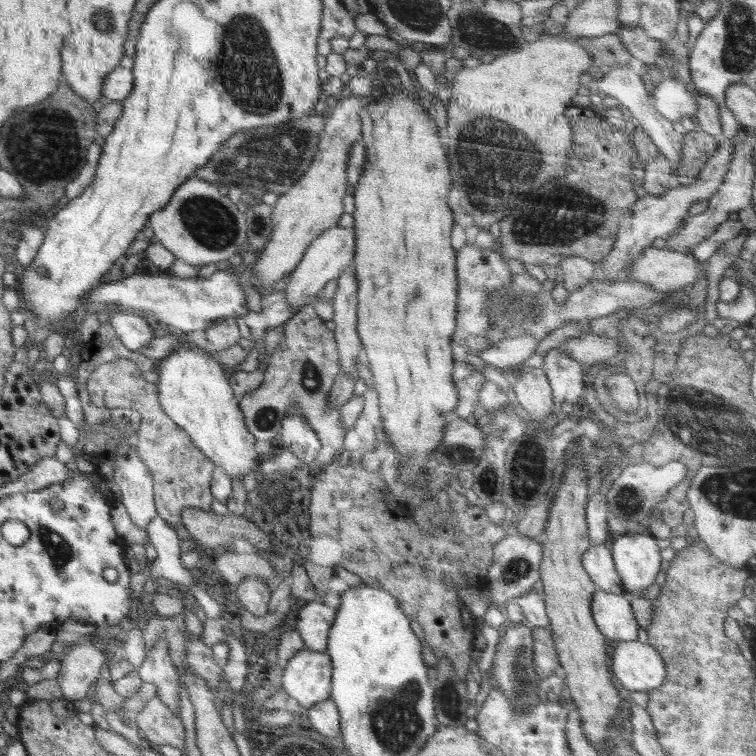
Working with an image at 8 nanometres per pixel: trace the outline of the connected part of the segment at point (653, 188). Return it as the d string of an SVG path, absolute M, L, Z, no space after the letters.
M658 152L654 160L643 163L644 177L640 184L648 195L662 196L672 188L672 172L668 158Z

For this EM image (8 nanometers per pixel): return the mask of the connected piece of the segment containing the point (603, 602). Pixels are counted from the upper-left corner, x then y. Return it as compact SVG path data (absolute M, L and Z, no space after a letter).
M598 590L592 594L592 616L598 630L609 639L638 640L640 625L636 623L630 597Z

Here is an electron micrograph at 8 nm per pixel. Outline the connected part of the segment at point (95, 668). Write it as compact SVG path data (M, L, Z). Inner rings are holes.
M92 642L69 646L62 655L56 678L63 699L76 702L91 695L93 684L101 676L100 670L106 661L107 656Z

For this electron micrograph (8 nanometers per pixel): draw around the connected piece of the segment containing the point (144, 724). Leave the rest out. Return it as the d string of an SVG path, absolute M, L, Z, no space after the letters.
M160 698L148 700L136 716L136 725L143 739L159 746L169 745L183 752L186 748L186 730L180 713L176 712Z

